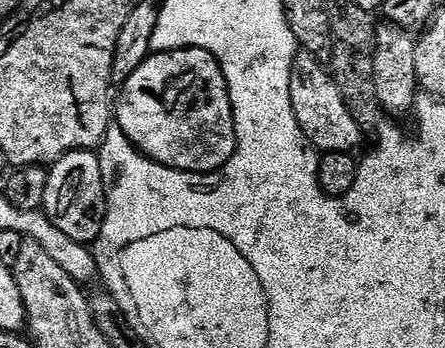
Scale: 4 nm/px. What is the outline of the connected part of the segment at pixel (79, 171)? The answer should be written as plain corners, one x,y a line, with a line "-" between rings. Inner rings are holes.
69,151
63,159
58,159
49,168
41,210
56,225
56,229
68,233
72,241
92,245
102,235
102,223
106,220
106,186
100,173
100,161
94,151

